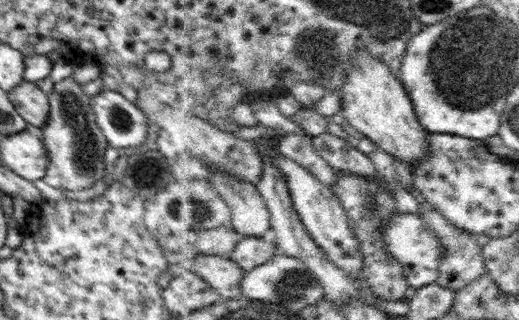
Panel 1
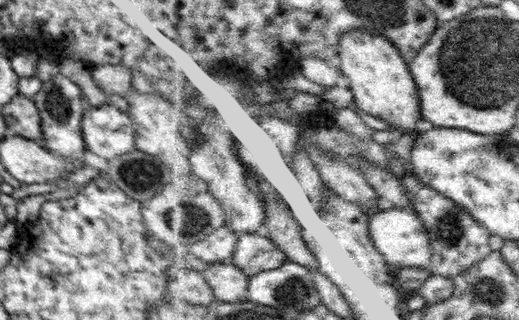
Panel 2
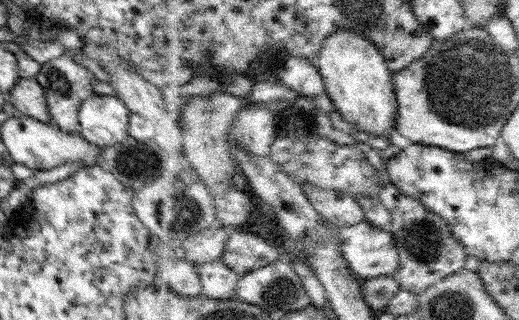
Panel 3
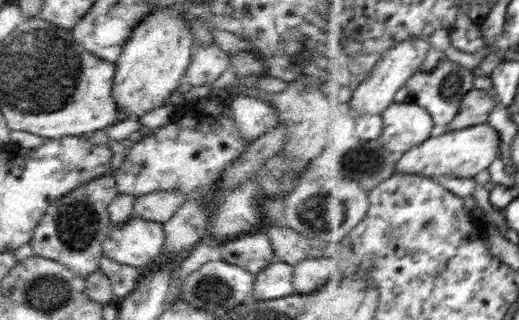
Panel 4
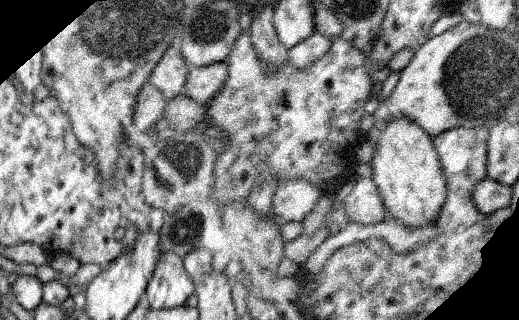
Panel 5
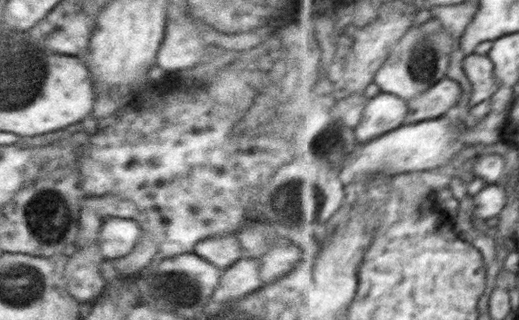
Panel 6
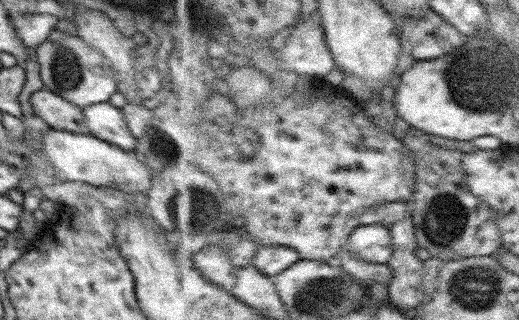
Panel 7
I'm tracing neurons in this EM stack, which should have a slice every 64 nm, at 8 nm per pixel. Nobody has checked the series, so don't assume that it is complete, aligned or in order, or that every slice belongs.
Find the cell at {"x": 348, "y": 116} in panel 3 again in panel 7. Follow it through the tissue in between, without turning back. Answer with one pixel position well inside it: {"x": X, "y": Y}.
{"x": 366, "y": 38}

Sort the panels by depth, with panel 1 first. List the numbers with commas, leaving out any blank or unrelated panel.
1, 2, 3, 4, 5, 6, 7

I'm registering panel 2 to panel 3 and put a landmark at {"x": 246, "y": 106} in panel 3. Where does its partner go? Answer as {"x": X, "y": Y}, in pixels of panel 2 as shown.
{"x": 267, "y": 98}

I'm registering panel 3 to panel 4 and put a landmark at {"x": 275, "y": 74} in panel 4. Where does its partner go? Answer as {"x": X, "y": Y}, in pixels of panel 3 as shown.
{"x": 233, "y": 76}

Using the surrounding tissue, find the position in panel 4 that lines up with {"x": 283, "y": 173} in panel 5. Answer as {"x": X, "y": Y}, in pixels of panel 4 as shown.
{"x": 249, "y": 134}

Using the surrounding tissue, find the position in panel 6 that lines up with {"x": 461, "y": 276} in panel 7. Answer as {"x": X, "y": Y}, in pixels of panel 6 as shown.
{"x": 31, "y": 272}

